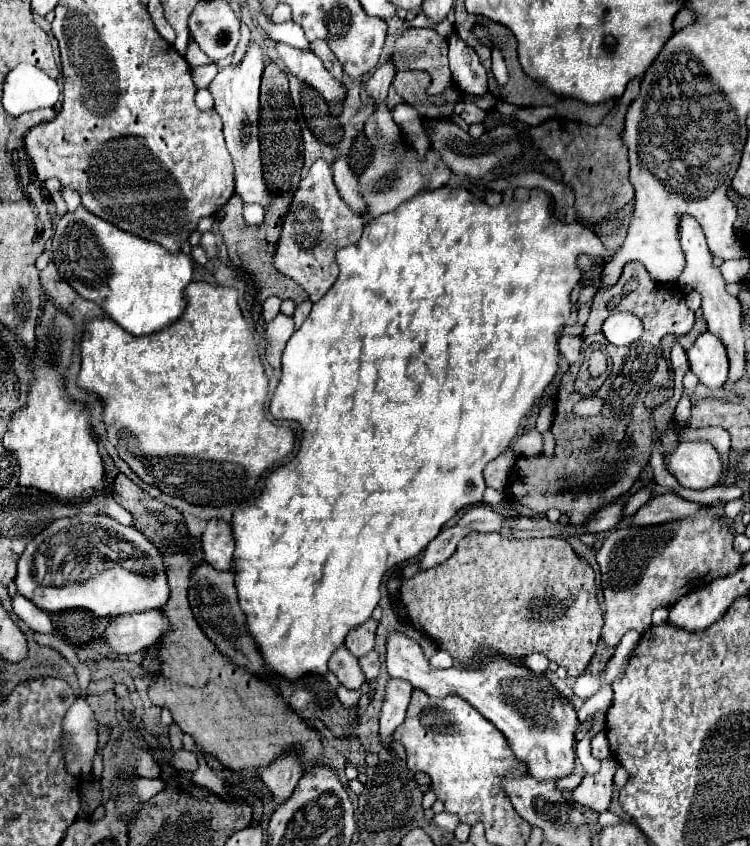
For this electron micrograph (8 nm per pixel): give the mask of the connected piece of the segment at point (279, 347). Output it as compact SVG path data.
M279 312L275 316L273 322L269 322L267 326L267 332L265 332L265 356L267 356L267 362L279 370L281 368L281 352L287 344L287 340L291 338L291 334L295 332L293 328L293 316L287 316L283 312Z

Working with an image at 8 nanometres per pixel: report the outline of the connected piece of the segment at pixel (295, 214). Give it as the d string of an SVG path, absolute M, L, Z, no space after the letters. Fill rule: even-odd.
M315 160L295 190L293 202L281 224L281 236L277 240L271 264L281 274L299 282L309 294L311 302L317 302L333 286L335 276L339 274L335 250L357 242L361 238L363 226L363 218L357 216L339 196L331 180L331 166L325 160Z

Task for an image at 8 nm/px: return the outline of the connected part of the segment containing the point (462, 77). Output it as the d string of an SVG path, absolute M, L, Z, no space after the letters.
M453 30L449 36L449 64L455 84L465 90L473 92L477 96L487 92L487 72L481 66L475 50L467 46L457 32Z

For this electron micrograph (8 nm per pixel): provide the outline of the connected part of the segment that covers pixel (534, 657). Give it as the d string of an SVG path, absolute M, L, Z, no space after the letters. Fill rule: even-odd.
M529 654L523 658L523 664L527 668L533 668L535 672L545 672L547 666L549 666L549 658L543 656L543 654Z

